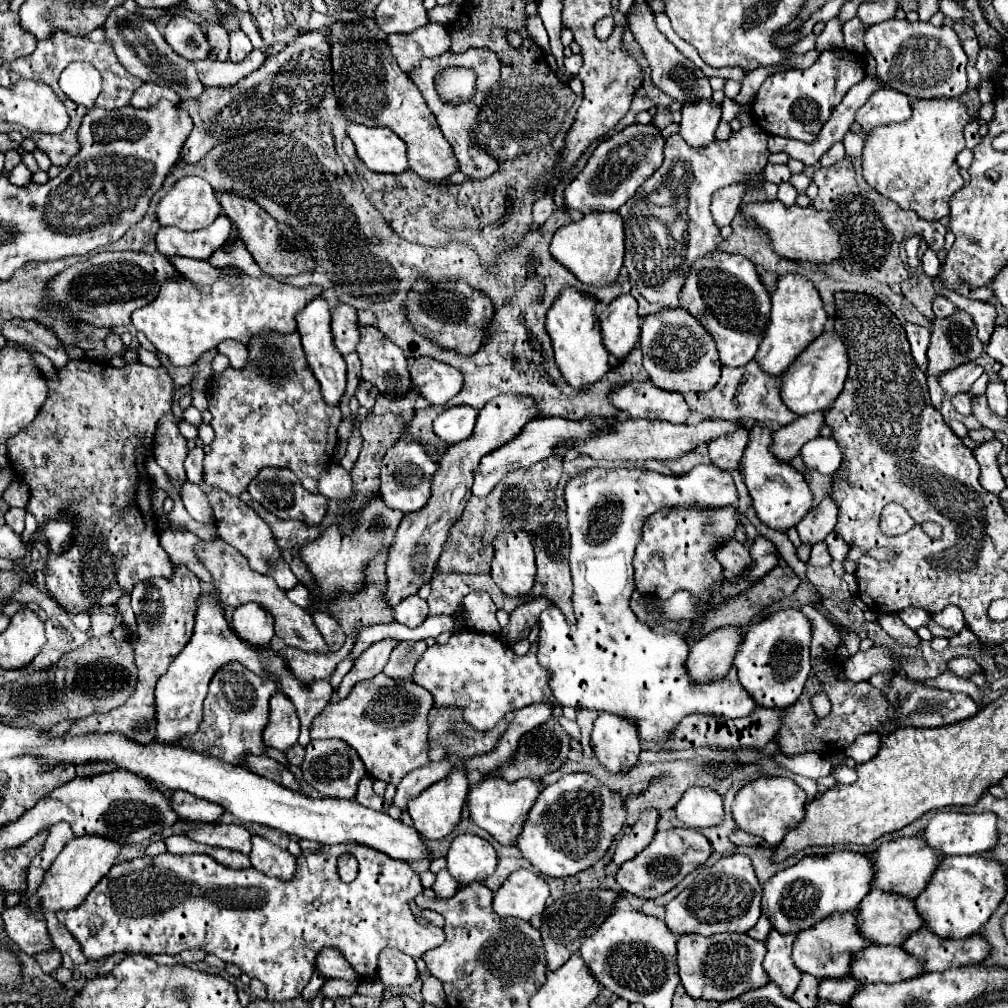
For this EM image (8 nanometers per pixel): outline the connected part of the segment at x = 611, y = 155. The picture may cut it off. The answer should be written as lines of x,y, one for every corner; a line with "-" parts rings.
632,124
600,142
584,170
566,186
564,202
568,210
578,210
582,214
618,210
626,200
632,198
632,194
644,184
644,180
648,180
648,176
652,176
652,172
660,168
662,148
664,138
652,124

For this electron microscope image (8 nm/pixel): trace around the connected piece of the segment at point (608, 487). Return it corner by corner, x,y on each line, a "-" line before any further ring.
698,464
688,474
682,476
664,476
652,470
628,470
628,468
590,468
572,480
564,488
566,500
566,518
570,532
570,570
574,580
574,612
576,612
576,630
568,626
564,614
554,606
542,612
540,616
540,636
538,636
538,662
552,672
550,688
554,698
562,706
574,708
592,708
598,712
608,712
620,718
628,718
636,724
638,736
642,742
654,742
656,746
668,740
668,732
680,724
688,714
702,712
724,718
740,718
754,712
756,702
746,692
740,682
718,680
712,684
692,686
684,670
684,660
688,656
688,644
680,634
656,634
652,628
644,626
628,606
628,600
634,592
634,570
632,556
634,548
640,542
644,520
666,508
666,506
728,506
736,504
738,492
732,482
732,476
726,470
716,468
714,464

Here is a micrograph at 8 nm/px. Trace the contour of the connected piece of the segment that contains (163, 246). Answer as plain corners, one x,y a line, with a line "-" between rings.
220,214
208,228
196,232
184,232
174,226
162,226
156,236
156,248
164,256
186,256
196,260
208,260
218,248
228,242
232,222

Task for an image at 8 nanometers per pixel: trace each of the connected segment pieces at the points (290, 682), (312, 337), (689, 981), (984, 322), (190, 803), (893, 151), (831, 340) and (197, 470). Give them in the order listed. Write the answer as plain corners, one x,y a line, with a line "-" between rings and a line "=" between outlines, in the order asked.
202,594
198,596
198,606
196,606
196,624
194,624
194,634
186,648
174,658
170,664
168,672
158,680
156,684
156,740
158,742
176,742
184,734
192,734
198,730
198,724
202,720
202,702
208,692
208,684
216,670
220,670
228,662
240,662
248,670
256,672
260,678
276,676
278,682
282,684
282,692
292,700
296,706
296,714
300,718
300,738
298,744
308,744
308,726
314,716
318,716
324,706
330,702
332,696
332,686
330,680
314,680
312,686
308,682
298,680
292,670
288,668
286,660
274,652
272,648
252,648
244,640
240,640
228,626
228,620
224,616
224,604
220,604
218,596
212,594
=
322,296
312,298
300,310
300,314
296,314
296,328
298,328
298,334
302,338
302,346
304,346
304,352
306,352
306,362
310,366
310,370
314,372
316,380
322,386
324,400
328,404
338,404
344,390
346,390
346,364
344,364
342,354
334,346
334,338
332,338
332,332
330,332
330,308
328,308
328,304
=
682,934
678,938
678,974
688,996
704,1000
732,1000
740,994
768,984
768,974
762,968
766,954
764,942
752,940
746,934
=
934,278
934,289
940,296
948,298
957,308
970,312
972,322
978,330
978,338
980,342
986,346
994,328
996,328
996,308
990,302
980,302
980,300
970,300
970,298
959,298
955,292
950,292
944,288
942,281
939,278
=
174,792
172,808
182,820
192,822
218,822
220,816
224,814
224,808
220,808
220,804
200,800
188,792
=
914,100
912,118
908,122
880,126
864,140
862,174
866,182
882,196
894,200
900,208
914,210
924,220
940,220
948,216
948,202
952,194
964,186
956,156
964,148
964,128
970,120
972,114
960,100
=
822,332
800,356
780,374
780,396
782,402
798,416
828,410
844,388
848,372
848,356
842,340
834,332
=
200,446
192,448
186,456
186,476
190,482
200,484
202,482
202,460
204,460
204,450

